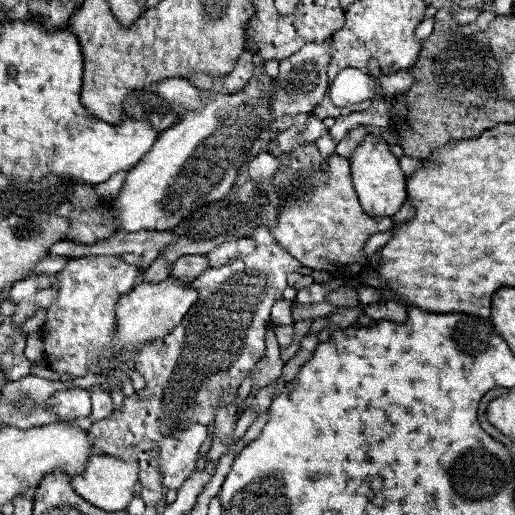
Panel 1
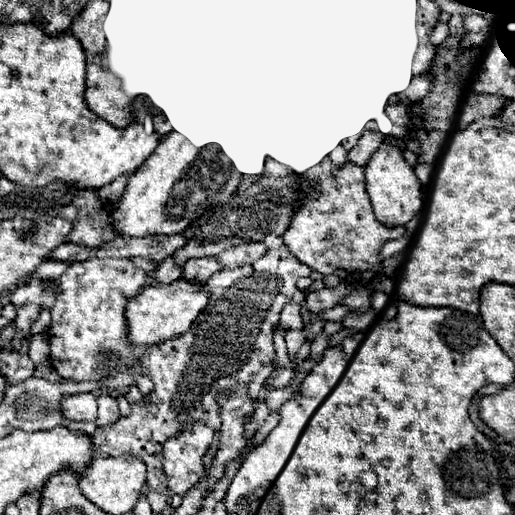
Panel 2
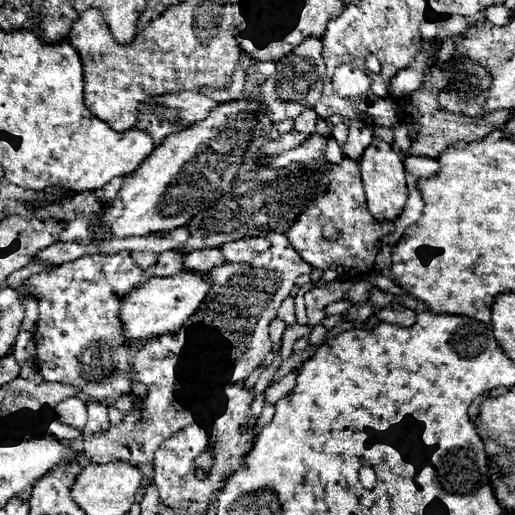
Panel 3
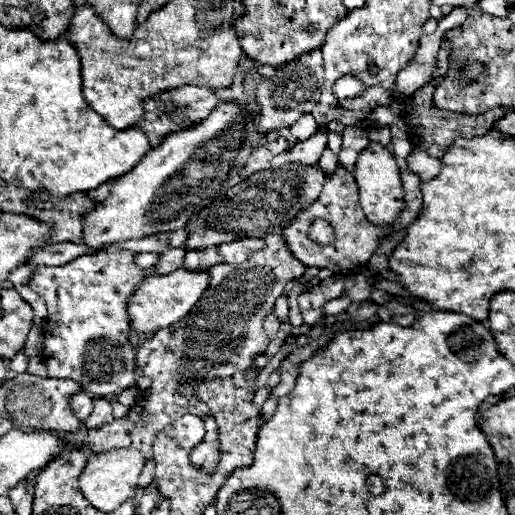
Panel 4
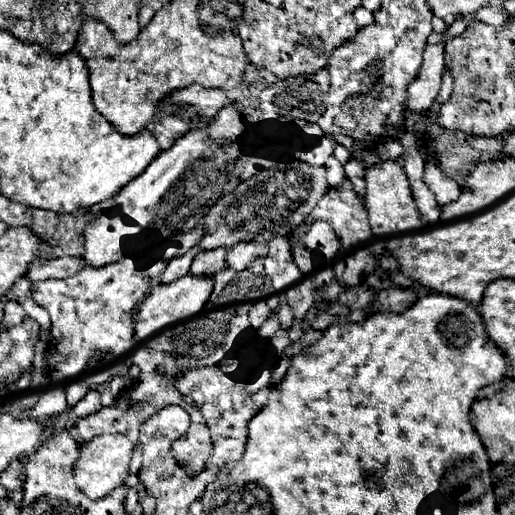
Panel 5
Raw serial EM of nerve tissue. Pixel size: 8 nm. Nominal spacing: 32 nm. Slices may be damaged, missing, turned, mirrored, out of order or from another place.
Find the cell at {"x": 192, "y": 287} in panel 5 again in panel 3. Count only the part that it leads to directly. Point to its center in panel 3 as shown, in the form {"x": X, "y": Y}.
{"x": 161, "y": 306}

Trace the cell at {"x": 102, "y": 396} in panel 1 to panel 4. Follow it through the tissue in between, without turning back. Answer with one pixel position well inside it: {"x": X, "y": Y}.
{"x": 103, "y": 414}

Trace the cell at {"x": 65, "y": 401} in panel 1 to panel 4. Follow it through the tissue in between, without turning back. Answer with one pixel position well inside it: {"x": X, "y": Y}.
{"x": 82, "y": 405}

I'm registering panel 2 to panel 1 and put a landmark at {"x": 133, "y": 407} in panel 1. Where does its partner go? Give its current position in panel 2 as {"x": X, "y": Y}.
{"x": 140, "y": 410}

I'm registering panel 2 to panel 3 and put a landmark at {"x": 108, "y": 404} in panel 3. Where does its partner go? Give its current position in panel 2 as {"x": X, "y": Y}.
{"x": 119, "y": 399}

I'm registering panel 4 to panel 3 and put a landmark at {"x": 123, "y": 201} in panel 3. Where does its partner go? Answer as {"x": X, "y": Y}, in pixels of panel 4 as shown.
{"x": 118, "y": 201}

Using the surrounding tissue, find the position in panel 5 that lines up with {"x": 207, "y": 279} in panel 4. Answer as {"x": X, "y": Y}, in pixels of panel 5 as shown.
{"x": 207, "y": 290}

